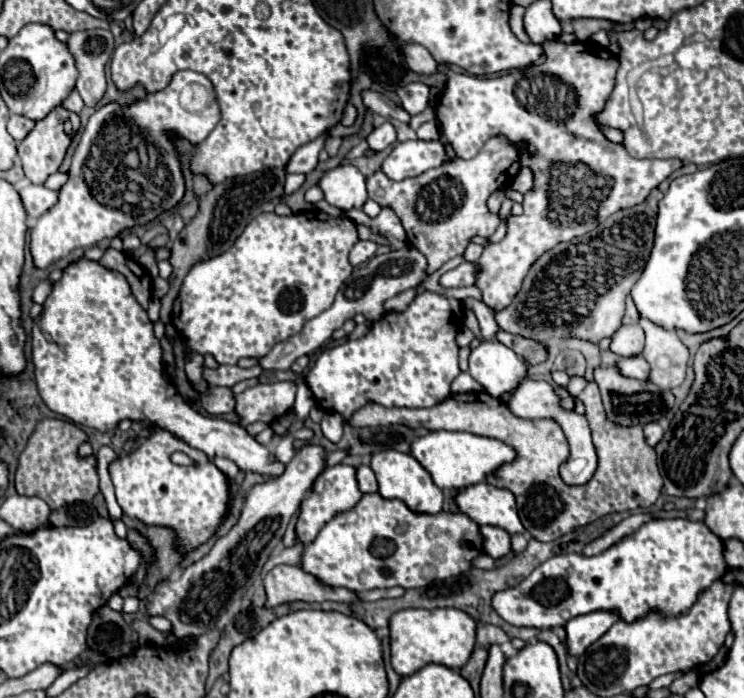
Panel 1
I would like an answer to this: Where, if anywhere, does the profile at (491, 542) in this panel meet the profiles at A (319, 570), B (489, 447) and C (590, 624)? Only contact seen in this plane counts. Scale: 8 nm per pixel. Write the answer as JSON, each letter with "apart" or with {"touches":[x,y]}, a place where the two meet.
{"A":{"touches":[483,539]},"B":"apart","C":"apart"}

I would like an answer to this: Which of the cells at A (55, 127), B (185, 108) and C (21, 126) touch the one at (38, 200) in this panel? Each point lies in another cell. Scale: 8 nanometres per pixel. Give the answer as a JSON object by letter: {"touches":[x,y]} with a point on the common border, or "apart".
{"A":{"touches":[35,183]},"B":{"touches":[49,208]},"C":"apart"}

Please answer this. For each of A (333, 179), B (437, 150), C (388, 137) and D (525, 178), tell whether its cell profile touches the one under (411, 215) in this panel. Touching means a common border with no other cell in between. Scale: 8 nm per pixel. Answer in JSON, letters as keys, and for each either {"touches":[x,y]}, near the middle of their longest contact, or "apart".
{"A":{"touches":[366,187]},"B":{"touches":[420,173]},"C":"apart","D":{"touches":[514,177]}}

